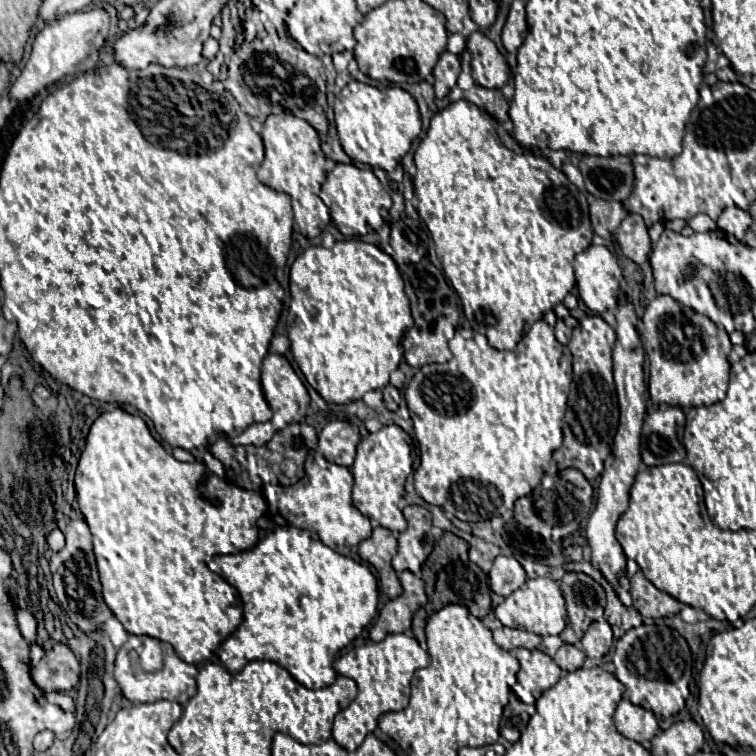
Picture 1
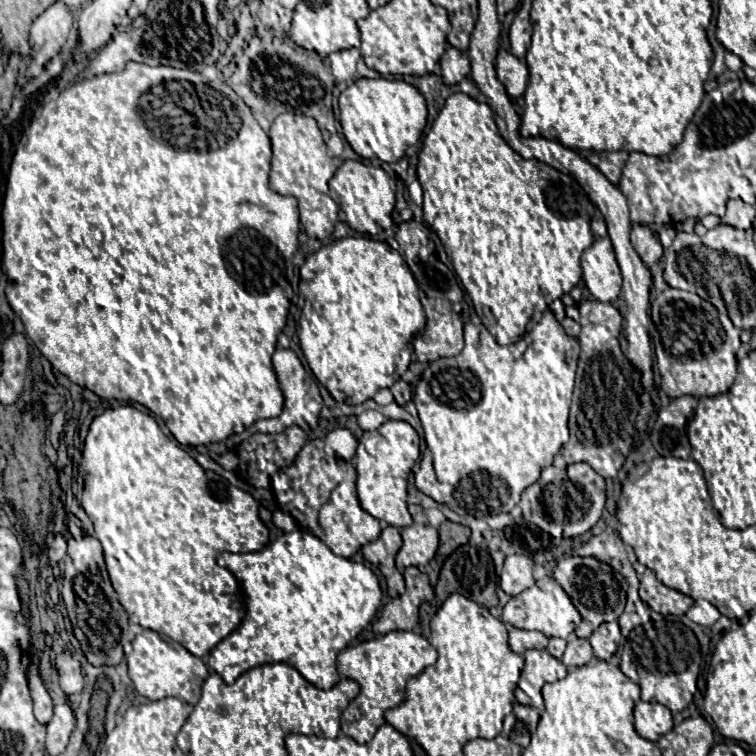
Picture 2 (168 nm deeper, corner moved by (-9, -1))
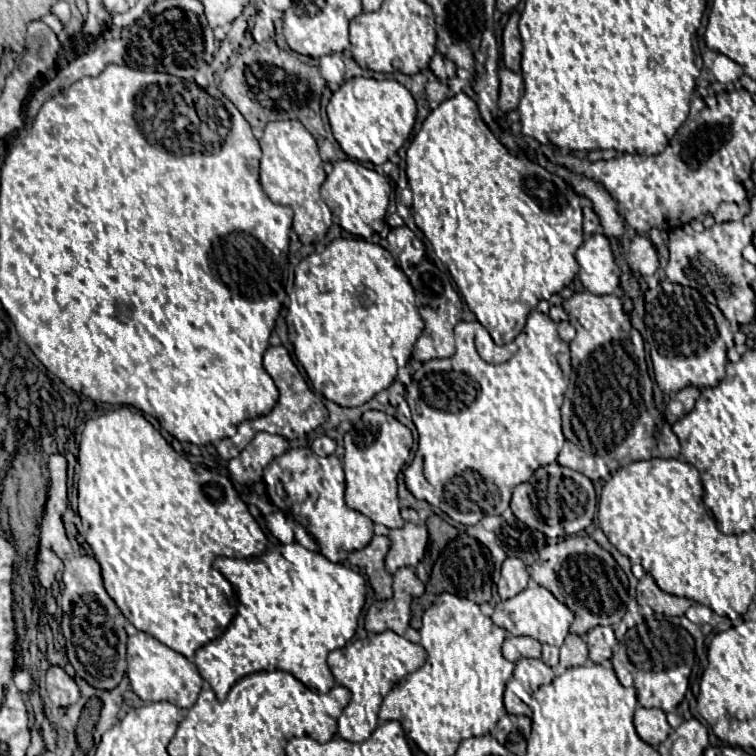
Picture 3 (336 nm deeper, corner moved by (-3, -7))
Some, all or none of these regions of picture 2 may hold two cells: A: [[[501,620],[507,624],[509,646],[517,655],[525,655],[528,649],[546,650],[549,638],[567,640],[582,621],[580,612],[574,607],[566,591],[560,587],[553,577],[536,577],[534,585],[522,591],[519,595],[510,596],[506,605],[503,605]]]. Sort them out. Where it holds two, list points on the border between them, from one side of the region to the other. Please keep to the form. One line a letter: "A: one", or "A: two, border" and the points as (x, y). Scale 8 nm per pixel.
A: two, border (507, 626), (511, 624), (517, 628), (539, 630), (548, 638)

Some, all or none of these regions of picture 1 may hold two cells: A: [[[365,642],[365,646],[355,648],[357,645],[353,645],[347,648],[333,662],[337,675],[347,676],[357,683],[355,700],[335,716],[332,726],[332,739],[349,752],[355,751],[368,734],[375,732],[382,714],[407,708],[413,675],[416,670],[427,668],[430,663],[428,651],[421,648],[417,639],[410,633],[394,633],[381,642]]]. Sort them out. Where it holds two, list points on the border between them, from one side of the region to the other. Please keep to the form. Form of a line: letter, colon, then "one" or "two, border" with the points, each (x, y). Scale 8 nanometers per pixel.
A: one

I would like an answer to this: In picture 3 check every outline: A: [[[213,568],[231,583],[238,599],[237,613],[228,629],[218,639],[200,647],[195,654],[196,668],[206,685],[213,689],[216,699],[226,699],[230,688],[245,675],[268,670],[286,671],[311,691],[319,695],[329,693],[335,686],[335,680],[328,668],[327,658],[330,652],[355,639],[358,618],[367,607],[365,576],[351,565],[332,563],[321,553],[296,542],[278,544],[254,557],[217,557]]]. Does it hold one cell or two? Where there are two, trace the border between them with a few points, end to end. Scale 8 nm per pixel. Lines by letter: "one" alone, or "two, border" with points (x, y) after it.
A: one

